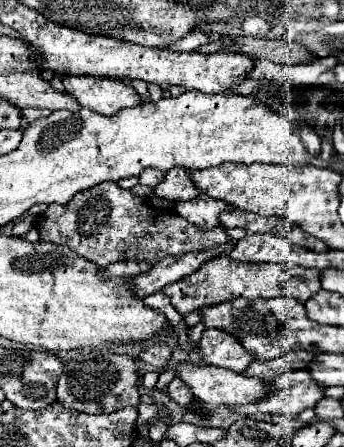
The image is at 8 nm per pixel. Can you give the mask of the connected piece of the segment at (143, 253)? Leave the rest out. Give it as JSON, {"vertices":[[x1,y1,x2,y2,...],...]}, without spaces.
{"vertices":[[99,183,97,187,75,195,67,205,49,205,37,231,39,241,67,245,77,251,77,255,83,255,83,259,99,263,99,267,117,261,147,261,155,265,167,255,207,251,231,241,223,225,213,227,213,231,201,231,181,215,157,209,145,199,131,195,127,189,117,187,117,183]]}

